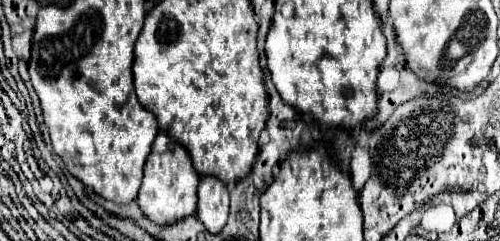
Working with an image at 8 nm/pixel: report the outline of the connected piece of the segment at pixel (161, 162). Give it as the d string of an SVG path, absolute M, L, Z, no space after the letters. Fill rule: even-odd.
M159 132L153 150L145 162L143 186L137 196L143 214L155 224L173 224L177 220L193 216L197 212L197 184L199 174L193 170L185 148L181 148L181 144L169 140L169 136Z

